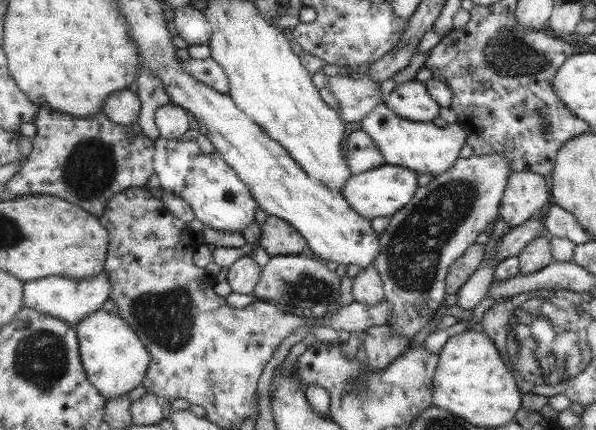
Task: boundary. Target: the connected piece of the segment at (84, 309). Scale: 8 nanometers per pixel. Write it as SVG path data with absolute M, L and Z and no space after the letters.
M103 271L101 275L81 279L49 276L25 282L24 307L37 309L77 326L89 314L103 310L105 301L111 298L111 292L113 292L111 278L106 271Z

